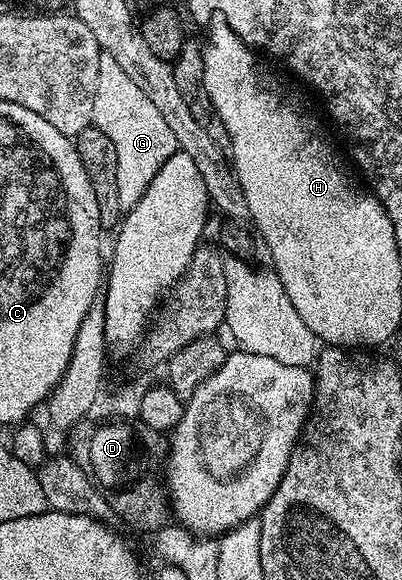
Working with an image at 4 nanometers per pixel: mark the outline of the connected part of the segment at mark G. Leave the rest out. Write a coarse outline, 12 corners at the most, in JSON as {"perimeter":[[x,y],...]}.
{"perimeter":[[101,53],[92,125],[118,152],[130,208],[176,137],[114,56]]}

